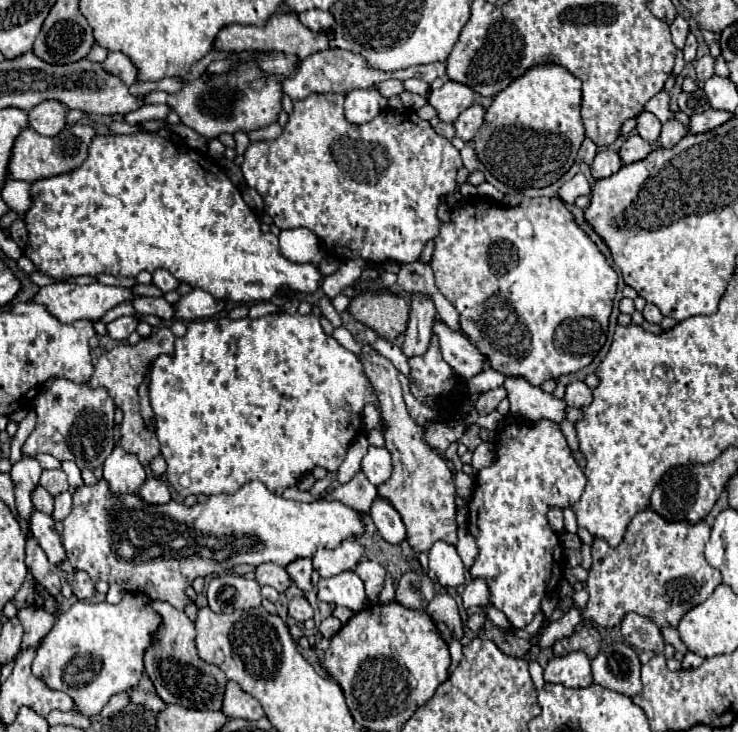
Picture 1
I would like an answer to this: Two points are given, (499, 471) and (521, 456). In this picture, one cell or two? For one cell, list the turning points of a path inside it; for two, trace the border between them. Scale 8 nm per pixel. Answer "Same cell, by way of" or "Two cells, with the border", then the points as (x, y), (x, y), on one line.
Same cell, by way of (517, 464)

